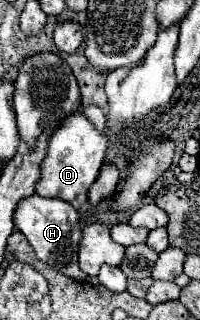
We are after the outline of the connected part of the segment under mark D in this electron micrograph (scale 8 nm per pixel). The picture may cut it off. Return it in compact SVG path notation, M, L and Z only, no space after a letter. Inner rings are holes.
M81 112L71 114L61 128L57 128L49 138L47 156L41 162L41 178L35 184L35 192L45 198L61 198L73 208L81 208L87 202L87 190L99 176L99 168L105 160L107 140L99 134L91 122L85 120Z

